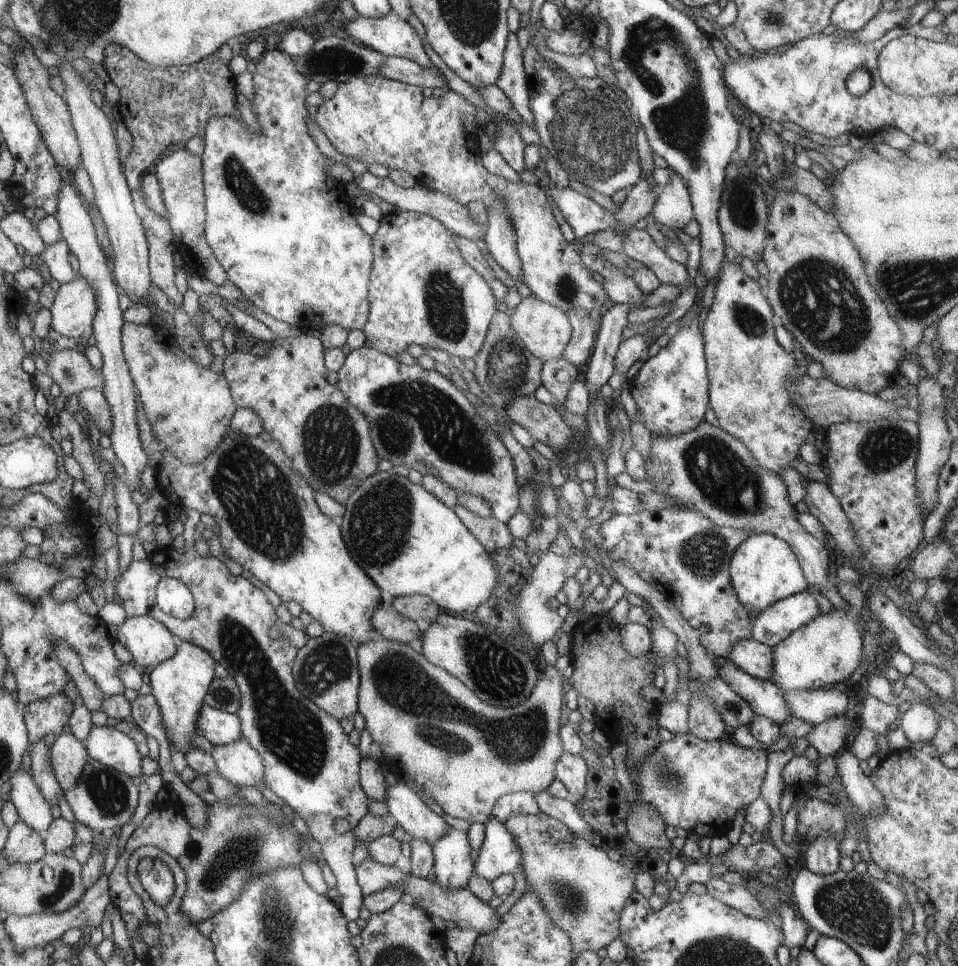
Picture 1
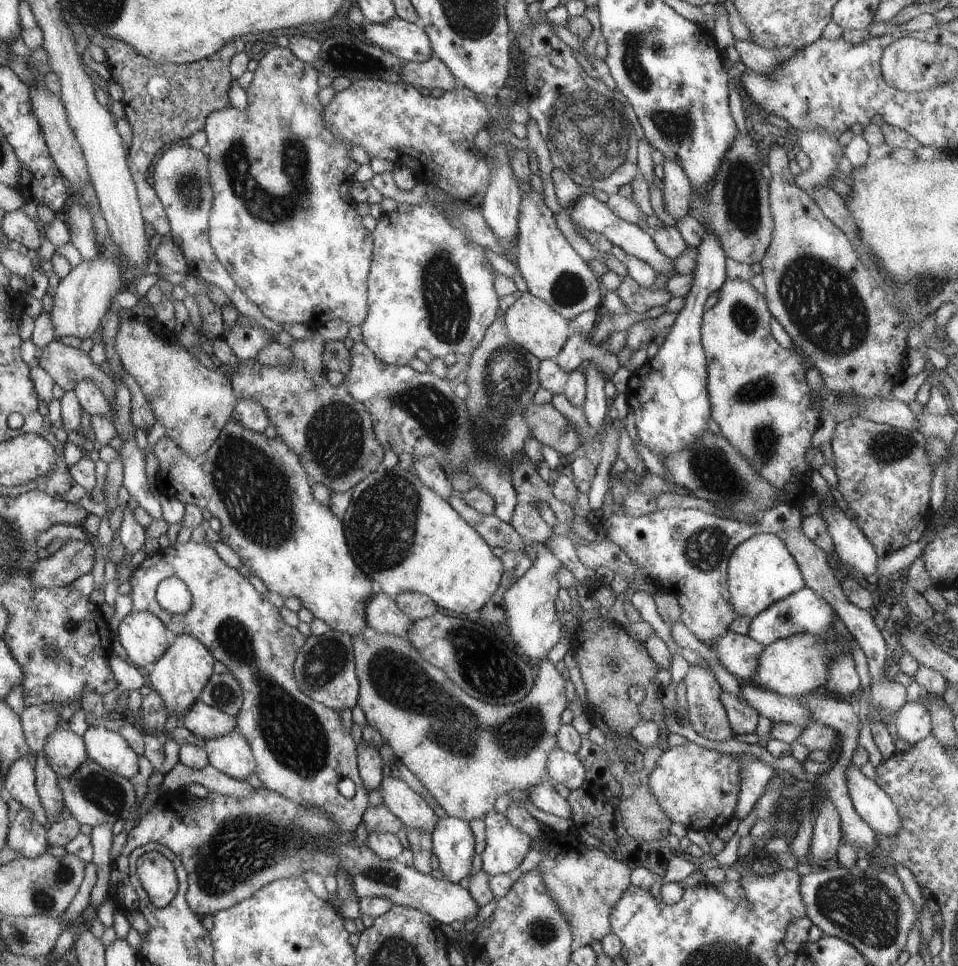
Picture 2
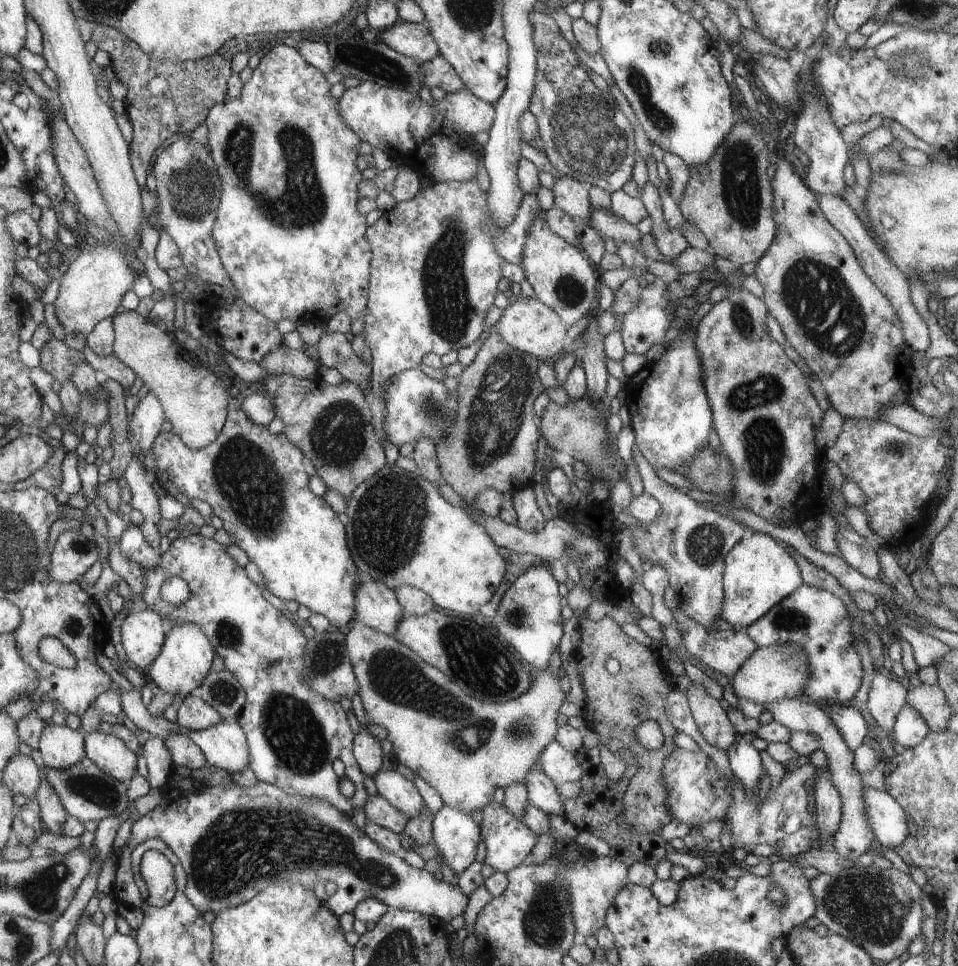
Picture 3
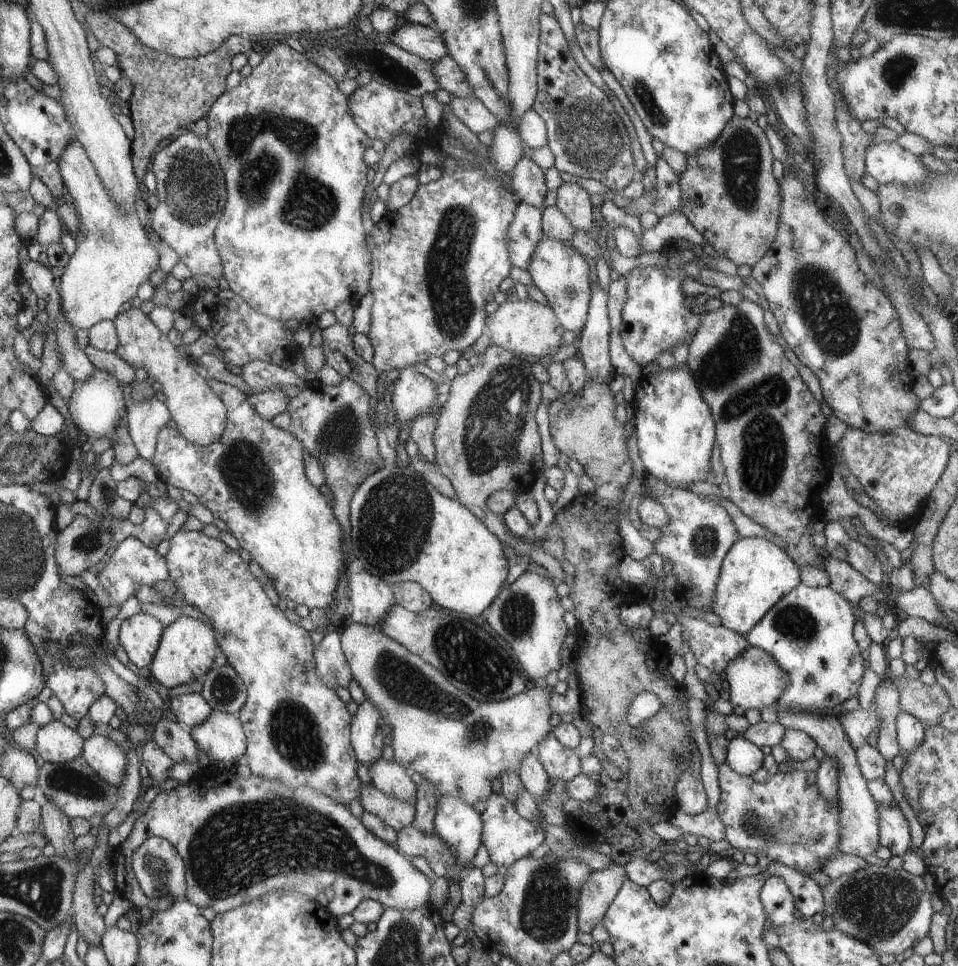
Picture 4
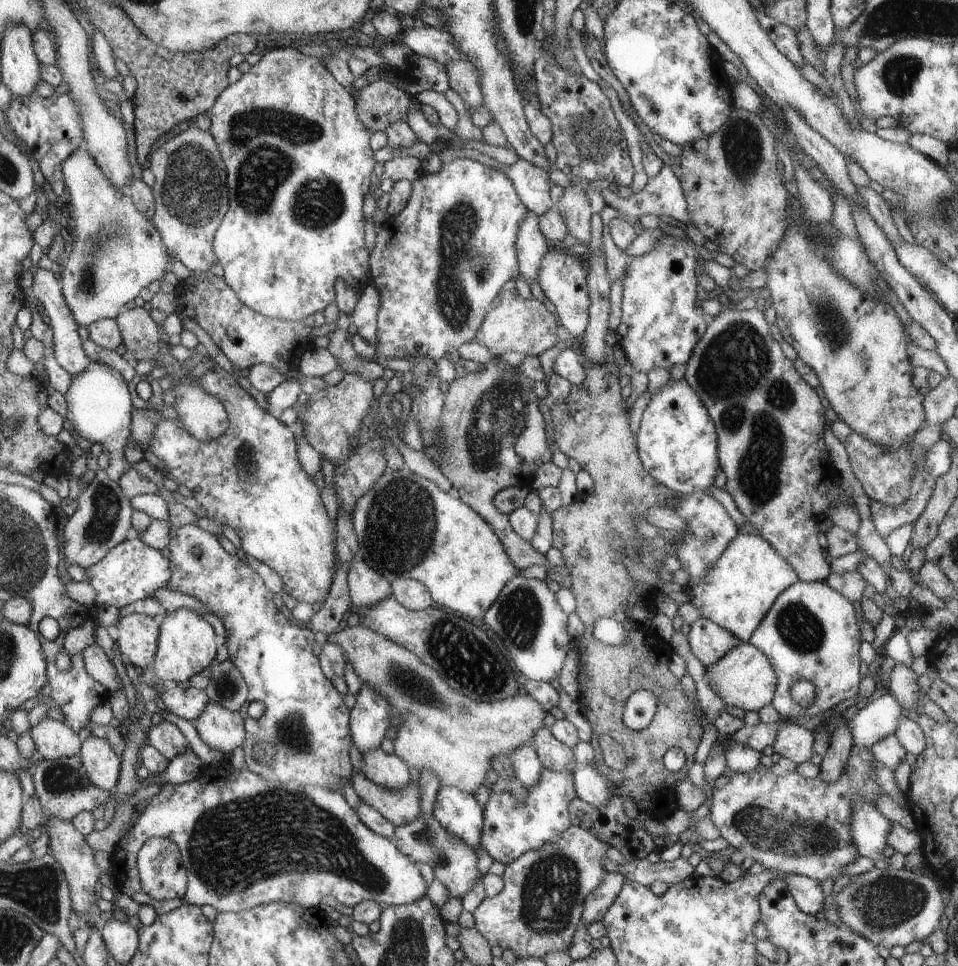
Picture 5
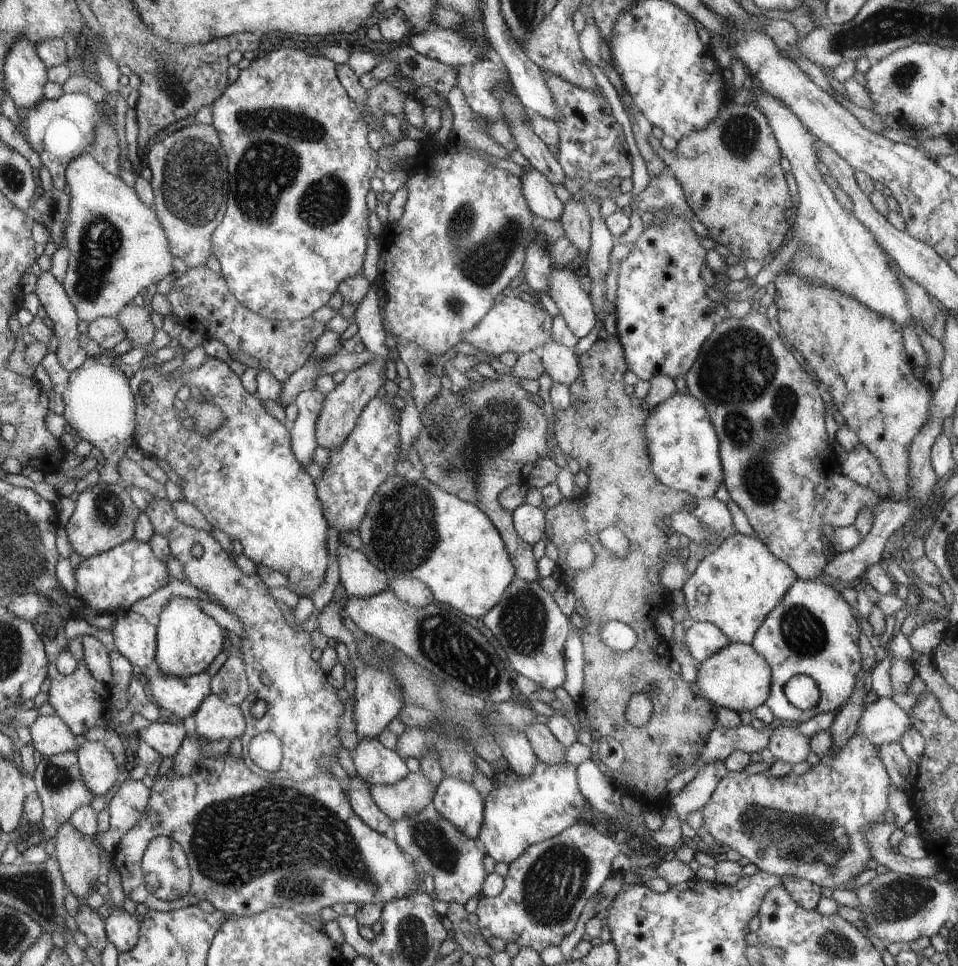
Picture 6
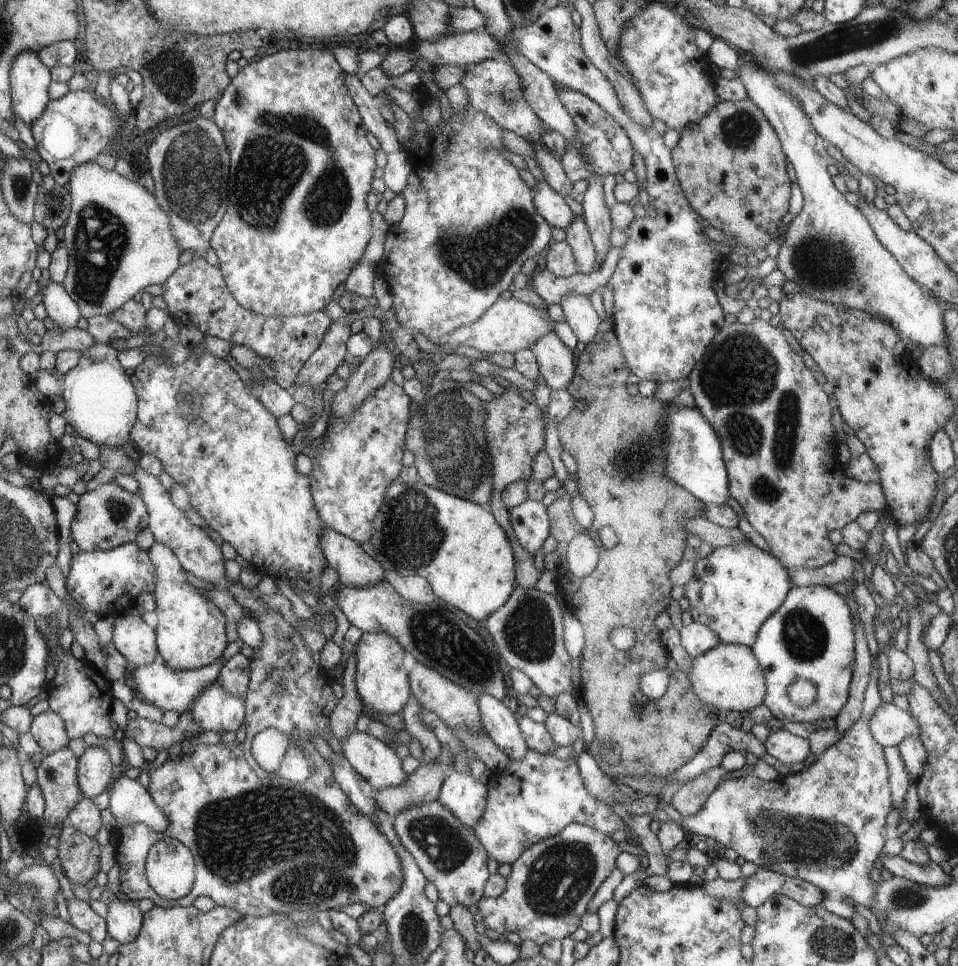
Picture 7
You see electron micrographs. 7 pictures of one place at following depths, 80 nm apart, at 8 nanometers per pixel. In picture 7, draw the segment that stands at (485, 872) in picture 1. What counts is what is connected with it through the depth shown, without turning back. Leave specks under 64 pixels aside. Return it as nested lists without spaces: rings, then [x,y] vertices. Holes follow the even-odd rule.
[[[530,749],[523,759],[509,761],[509,765],[501,773],[490,776],[485,811],[473,829],[489,858],[499,864],[512,864],[529,846],[556,836],[572,823],[591,826],[607,835],[618,830],[628,830],[625,822],[617,817],[608,804],[596,800],[586,790],[576,760],[562,760]]]

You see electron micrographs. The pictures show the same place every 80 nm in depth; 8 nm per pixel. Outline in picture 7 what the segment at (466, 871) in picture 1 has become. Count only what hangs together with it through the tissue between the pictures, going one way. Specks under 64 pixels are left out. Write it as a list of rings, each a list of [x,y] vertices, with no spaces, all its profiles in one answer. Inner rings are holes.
[[[446,769],[437,801],[448,808],[464,826],[473,829],[484,814],[487,789],[470,772]]]

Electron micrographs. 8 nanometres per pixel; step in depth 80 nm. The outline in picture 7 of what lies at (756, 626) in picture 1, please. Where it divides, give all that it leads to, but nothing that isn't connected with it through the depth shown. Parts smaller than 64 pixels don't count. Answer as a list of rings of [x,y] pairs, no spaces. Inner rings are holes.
[[[794,585],[784,602],[761,625],[756,640],[751,646],[765,676],[767,686],[763,704],[773,714],[776,723],[811,722],[835,718],[846,704],[855,661],[855,620],[850,613],[846,598],[826,585]],[[797,678],[805,678],[816,687],[815,701],[808,707],[796,706],[787,693],[790,683]]]

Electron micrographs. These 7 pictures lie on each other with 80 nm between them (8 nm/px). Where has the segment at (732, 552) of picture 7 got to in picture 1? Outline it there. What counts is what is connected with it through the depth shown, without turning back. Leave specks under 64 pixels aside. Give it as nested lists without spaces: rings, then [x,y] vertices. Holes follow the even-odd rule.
[[[754,533],[748,535],[737,547],[729,562],[729,573],[734,590],[737,592],[739,601],[750,611],[759,608],[763,611],[779,600],[791,597],[792,595],[806,591],[808,581],[804,571],[801,569],[800,561],[781,538],[768,533]]]

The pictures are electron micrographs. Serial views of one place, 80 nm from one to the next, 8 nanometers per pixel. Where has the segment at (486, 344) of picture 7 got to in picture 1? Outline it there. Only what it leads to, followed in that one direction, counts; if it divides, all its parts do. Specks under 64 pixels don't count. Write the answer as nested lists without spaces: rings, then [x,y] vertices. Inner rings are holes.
[[[530,295],[522,298],[517,308],[510,311],[510,316],[513,331],[536,358],[545,363],[549,360],[558,360],[563,356],[566,345],[570,342],[572,332],[568,315],[563,310]]]

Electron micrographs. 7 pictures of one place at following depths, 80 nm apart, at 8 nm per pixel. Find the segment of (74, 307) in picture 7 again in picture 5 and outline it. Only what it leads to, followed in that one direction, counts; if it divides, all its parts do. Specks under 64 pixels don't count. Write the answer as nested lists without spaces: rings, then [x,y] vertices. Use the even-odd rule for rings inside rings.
[[[33,264],[28,270],[28,288],[29,292],[34,295],[38,302],[42,302],[42,308],[44,308],[44,314],[50,318],[50,326],[53,330],[53,346],[52,349],[55,354],[56,362],[66,372],[69,372],[72,376],[80,374],[85,371],[90,364],[90,355],[86,353],[82,340],[78,335],[79,324],[74,320],[64,295],[61,291],[61,281],[52,271],[40,268],[38,264]]]

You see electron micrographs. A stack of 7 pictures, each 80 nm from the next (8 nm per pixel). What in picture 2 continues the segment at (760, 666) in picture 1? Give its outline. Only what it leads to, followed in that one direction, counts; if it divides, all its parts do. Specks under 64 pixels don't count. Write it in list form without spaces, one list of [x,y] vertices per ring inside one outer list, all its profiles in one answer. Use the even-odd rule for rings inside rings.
[[[728,631],[712,645],[707,645],[716,652],[718,660],[738,680],[750,679],[757,673],[759,660],[765,645],[748,635]]]

